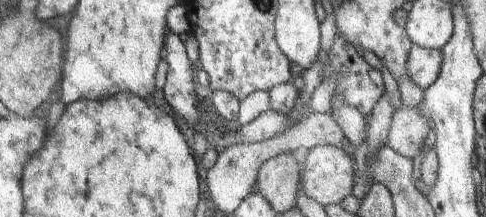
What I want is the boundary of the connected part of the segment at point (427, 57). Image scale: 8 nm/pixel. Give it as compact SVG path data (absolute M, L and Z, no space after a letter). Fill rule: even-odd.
M413 44L406 62L407 76L418 89L424 91L437 80L441 63L440 50L429 50Z

